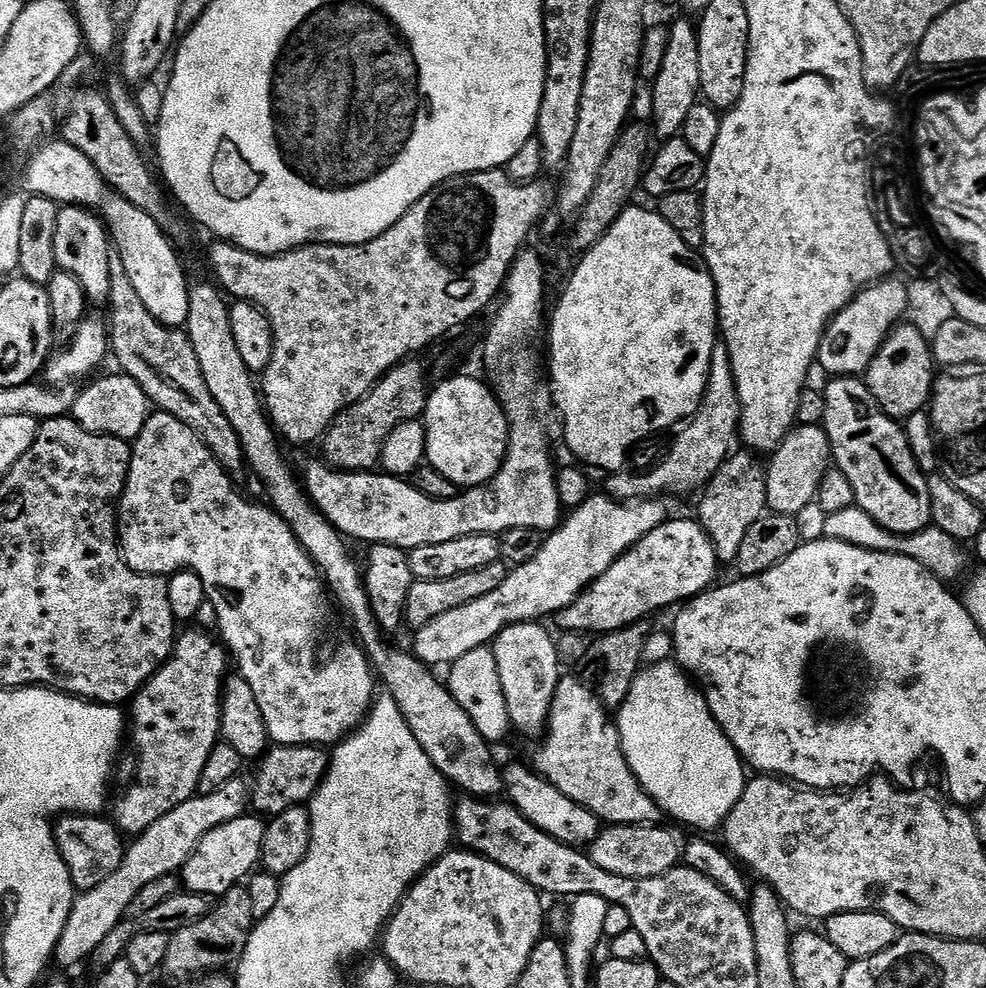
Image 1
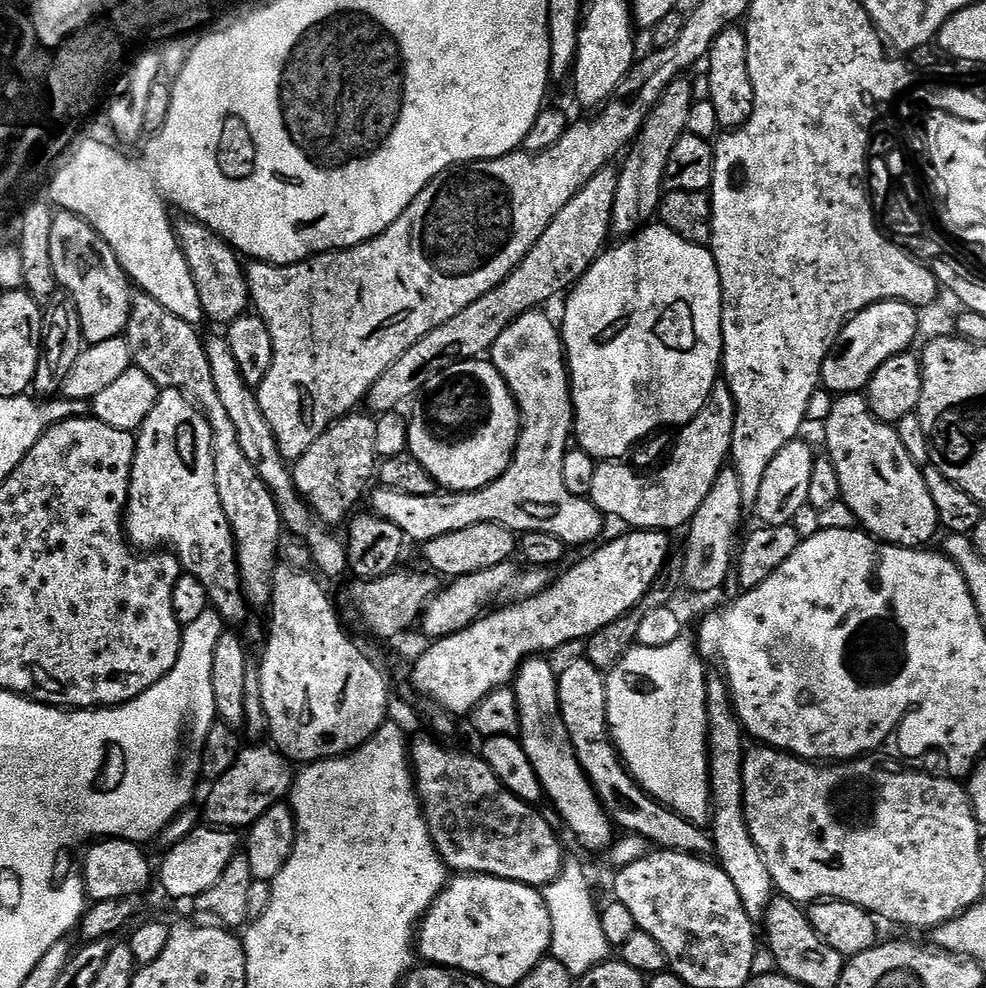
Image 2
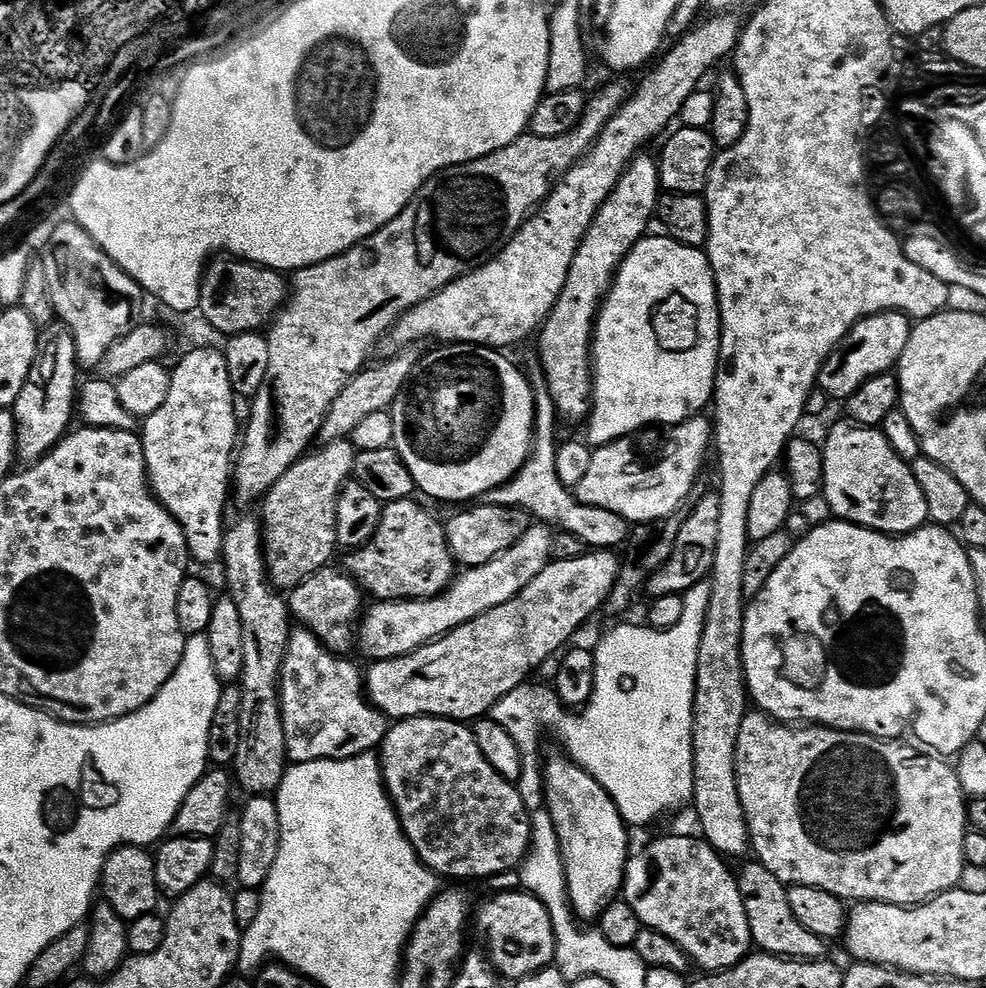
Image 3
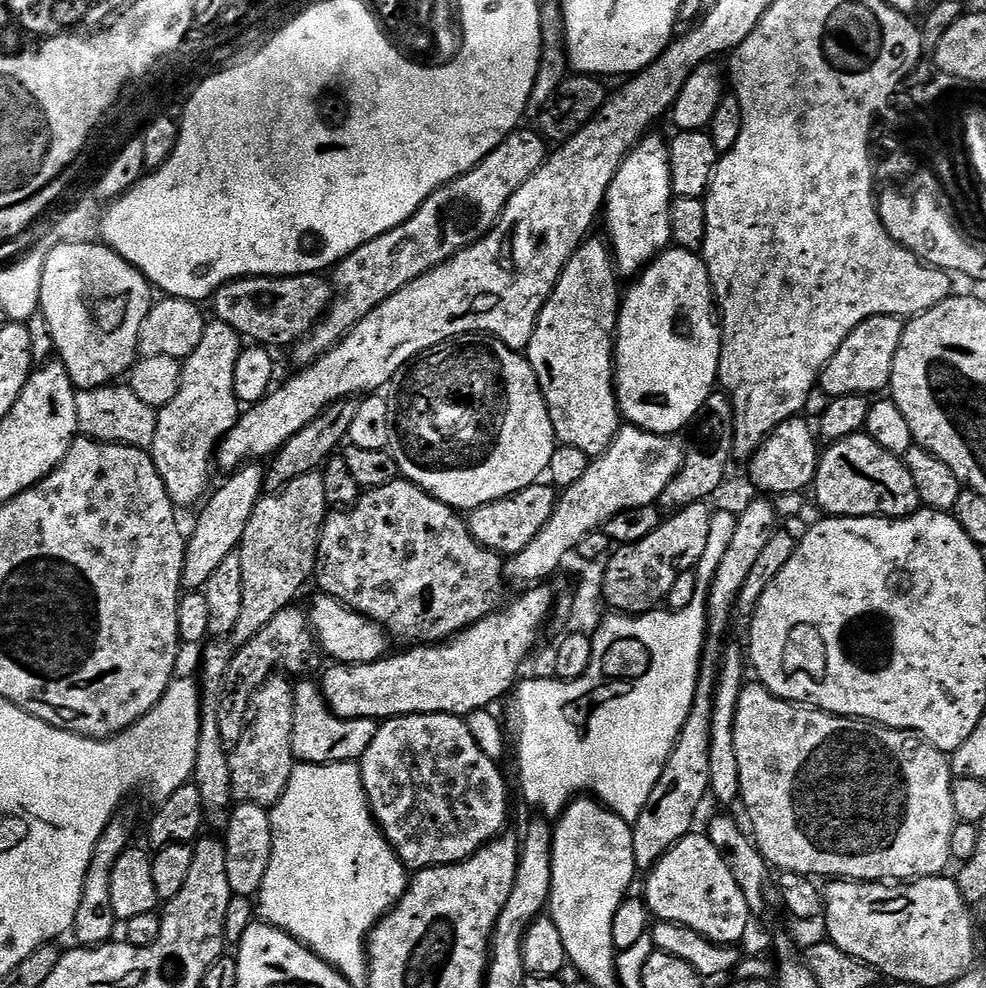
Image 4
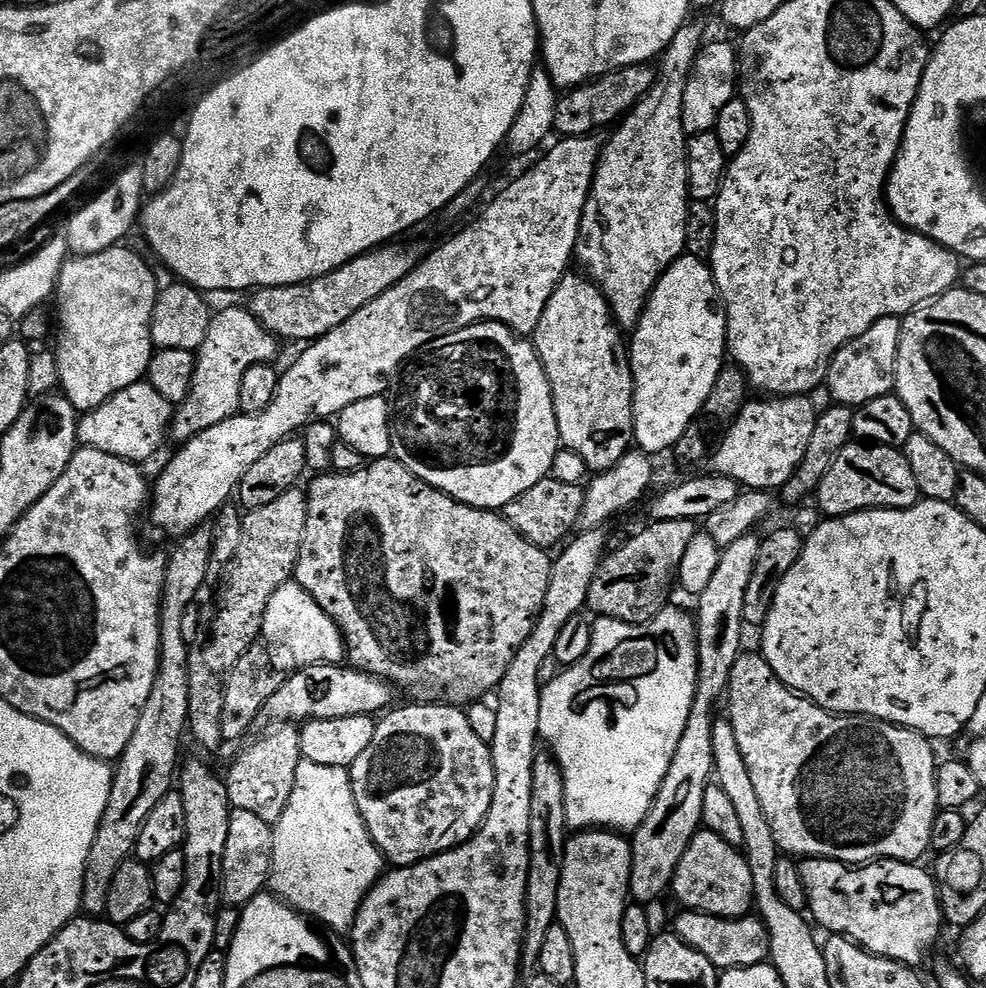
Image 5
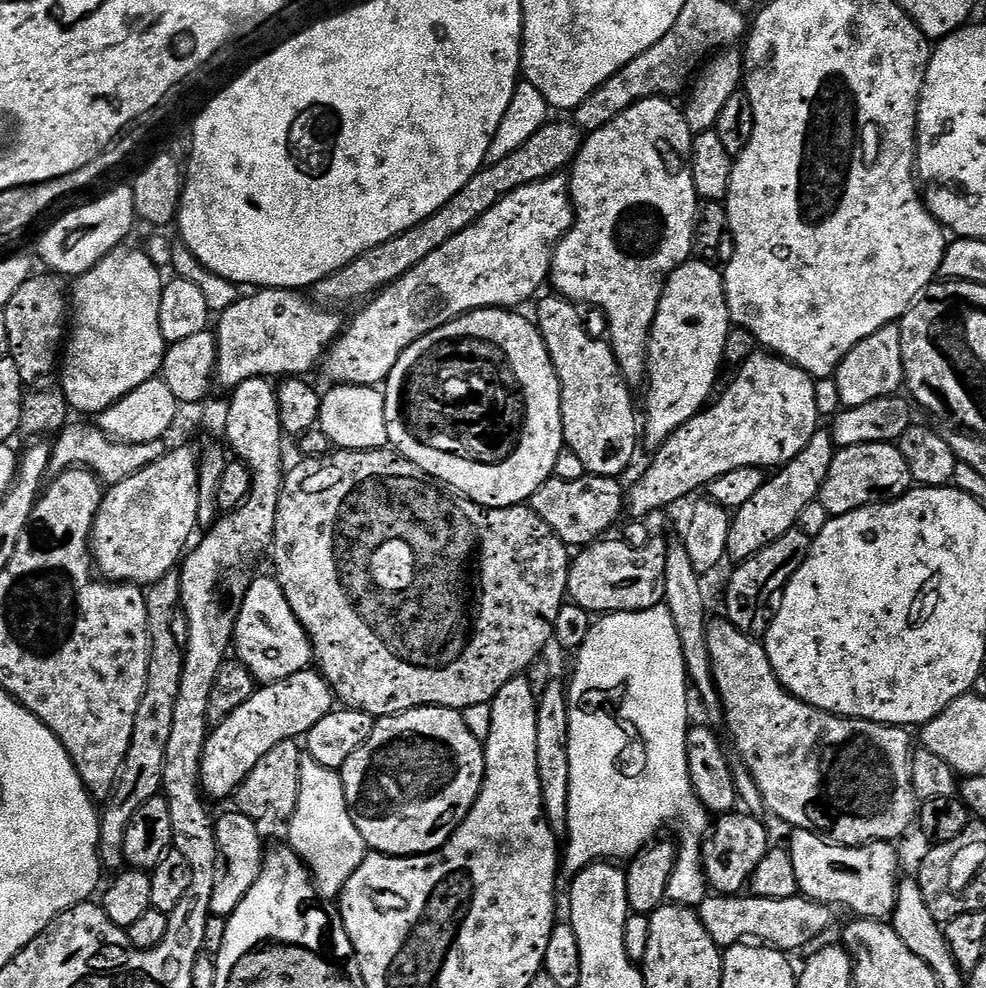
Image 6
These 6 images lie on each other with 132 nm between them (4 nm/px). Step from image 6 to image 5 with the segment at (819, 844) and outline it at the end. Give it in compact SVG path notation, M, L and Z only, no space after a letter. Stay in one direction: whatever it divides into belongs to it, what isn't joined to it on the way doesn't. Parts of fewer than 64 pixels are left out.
M821 856L799 861L802 882L808 895L807 911L811 919L825 928L825 933L847 936L855 944L875 956L885 956L903 964L920 966L928 951L940 940L940 927L945 927L944 912L940 909L940 889L933 873L916 862L878 860L870 864L853 866L837 860L824 860Z

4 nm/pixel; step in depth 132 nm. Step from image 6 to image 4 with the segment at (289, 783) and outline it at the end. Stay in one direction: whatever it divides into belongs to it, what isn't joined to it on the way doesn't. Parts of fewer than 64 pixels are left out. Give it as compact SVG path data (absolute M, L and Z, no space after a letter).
M274 674L254 694L250 719L242 738L231 749L228 765L233 797L242 804L257 804L271 809L277 804L290 782L294 767L294 684L287 675Z

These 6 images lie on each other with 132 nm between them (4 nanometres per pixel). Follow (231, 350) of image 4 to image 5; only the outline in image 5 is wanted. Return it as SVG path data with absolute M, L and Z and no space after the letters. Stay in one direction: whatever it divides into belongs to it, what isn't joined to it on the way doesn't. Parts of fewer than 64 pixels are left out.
M247 307L224 308L220 313L213 315L208 321L206 338L202 346L195 353L196 369L192 379L192 389L185 400L175 409L171 421L170 436L176 442L183 442L202 434L202 430L210 430L210 426L218 426L226 418L237 415L240 412L240 391L242 390L242 378L246 370L250 370L256 364L272 364L276 356L277 337L272 336L260 325Z

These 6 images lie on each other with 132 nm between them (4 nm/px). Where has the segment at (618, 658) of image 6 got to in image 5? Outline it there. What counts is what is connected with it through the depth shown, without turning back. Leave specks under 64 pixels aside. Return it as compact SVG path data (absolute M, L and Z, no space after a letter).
M665 606L660 613L644 624L627 624L621 620L597 619L592 624L592 645L586 650L586 658L569 664L540 693L540 734L556 761L566 782L566 818L572 830L634 830L646 818L650 806L655 802L658 790L670 770L674 750L682 742L682 730L686 730L686 718L690 718L690 706L696 693L696 626L691 615L680 608Z

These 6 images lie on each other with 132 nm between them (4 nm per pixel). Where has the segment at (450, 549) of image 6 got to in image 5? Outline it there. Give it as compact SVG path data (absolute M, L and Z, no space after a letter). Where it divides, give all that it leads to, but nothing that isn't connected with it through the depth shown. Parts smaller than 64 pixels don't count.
M396 458L374 460L353 472L320 474L313 480L316 481L313 482L312 489L307 489L306 492L306 528L302 534L302 550L298 554L294 580L340 627L347 663L359 672L369 672L380 680L387 680L399 691L401 688L402 691L409 692L412 695L409 697L416 702L447 701L453 706L467 706L487 697L484 696L487 692L495 693L502 678L506 678L506 670L510 670L510 662L514 662L514 654L522 650L522 642L530 638L542 614L546 590L550 586L553 557L545 549L534 546L534 542L518 534L518 530L514 530L514 526L510 526L510 522L499 511L460 504L453 496L447 496L445 492L440 492L418 478Z

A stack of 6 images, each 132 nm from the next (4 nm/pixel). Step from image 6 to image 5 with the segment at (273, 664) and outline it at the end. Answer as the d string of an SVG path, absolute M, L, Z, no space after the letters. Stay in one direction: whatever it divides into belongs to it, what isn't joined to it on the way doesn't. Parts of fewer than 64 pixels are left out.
M289 582L274 590L266 606L260 630L263 643L274 650L279 663L285 669L286 667L288 670L309 668L315 664L343 665L345 663L346 649L340 627L328 617L322 606L318 606L318 602L314 602L310 594L306 594L306 590L302 590L302 586L298 583Z

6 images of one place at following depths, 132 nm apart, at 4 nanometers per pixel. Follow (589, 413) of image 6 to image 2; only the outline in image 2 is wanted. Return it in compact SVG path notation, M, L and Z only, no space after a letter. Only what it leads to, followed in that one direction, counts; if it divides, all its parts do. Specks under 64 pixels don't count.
M681 78L666 86L654 110L650 110L642 130L636 135L623 157L624 165L619 165L618 168L620 174L618 194L614 198L612 211L613 237L627 238L636 235L659 213L660 197L664 192L666 162L674 151L674 142L678 142L678 138L682 138L687 133L687 122L693 103L692 84L688 78Z

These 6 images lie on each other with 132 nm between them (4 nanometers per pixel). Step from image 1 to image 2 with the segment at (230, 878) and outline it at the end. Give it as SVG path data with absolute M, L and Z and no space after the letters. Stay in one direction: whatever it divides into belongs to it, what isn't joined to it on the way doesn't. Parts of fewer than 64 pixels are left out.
M197 826L190 834L186 834L186 838L171 845L167 849L168 853L165 854L164 861L158 864L158 884L160 880L165 894L173 896L176 900L192 902L198 894L210 890L210 886L214 886L214 882L222 878L222 870L226 870L230 858L238 854L236 836L235 831L226 828Z

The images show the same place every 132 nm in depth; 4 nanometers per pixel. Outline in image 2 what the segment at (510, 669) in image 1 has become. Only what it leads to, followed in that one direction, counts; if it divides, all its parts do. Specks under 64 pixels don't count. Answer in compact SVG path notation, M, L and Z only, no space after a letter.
M533 658L521 664L514 677L516 713L520 716L518 739L526 750L526 758L530 758L530 766L534 766L534 774L538 774L547 803L556 807L565 826L580 839L586 851L603 853L614 839L614 825L578 762L574 742L570 742L570 730L566 730L560 709L557 679L546 658Z

